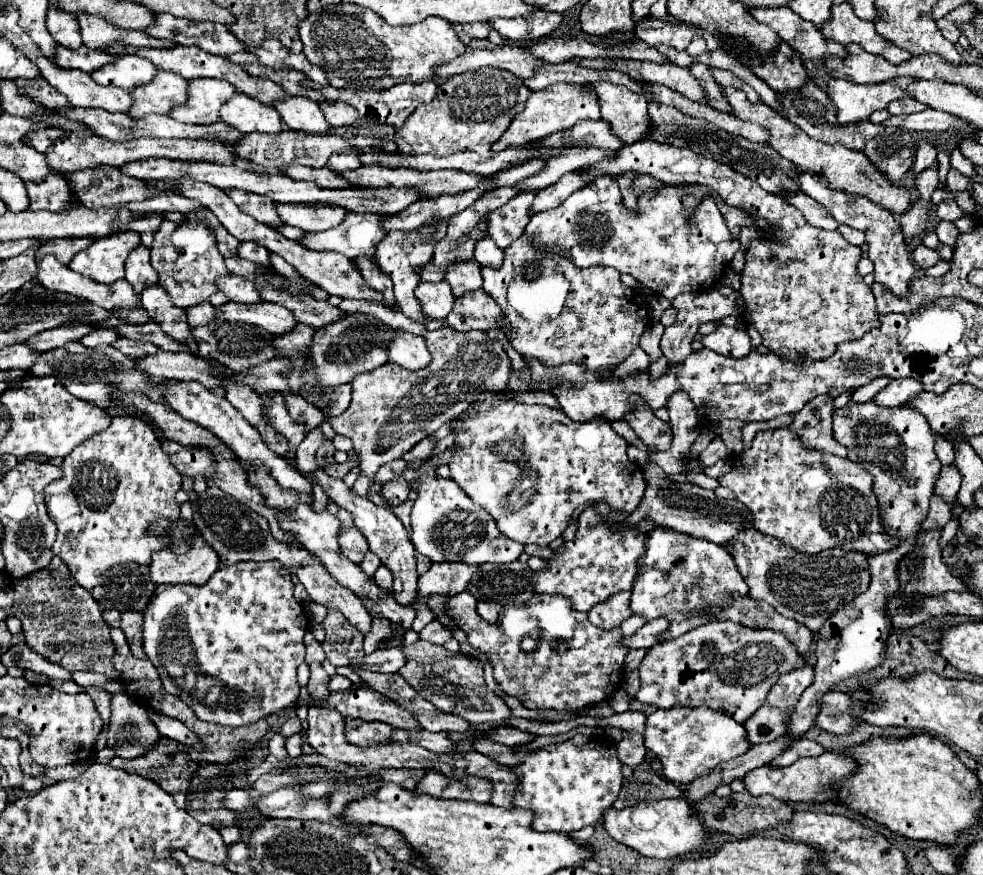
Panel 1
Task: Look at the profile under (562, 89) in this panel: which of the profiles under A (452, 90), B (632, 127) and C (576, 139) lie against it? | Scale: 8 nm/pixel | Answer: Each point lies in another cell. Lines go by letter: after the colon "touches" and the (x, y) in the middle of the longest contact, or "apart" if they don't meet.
A: touches (508, 123)
B: touches (596, 99)
C: touches (569, 128)

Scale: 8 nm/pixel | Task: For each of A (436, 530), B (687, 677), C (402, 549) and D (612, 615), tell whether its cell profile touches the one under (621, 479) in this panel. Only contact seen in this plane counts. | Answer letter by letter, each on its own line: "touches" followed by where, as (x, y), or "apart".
A: touches (487, 511)
B: apart
C: apart
D: apart

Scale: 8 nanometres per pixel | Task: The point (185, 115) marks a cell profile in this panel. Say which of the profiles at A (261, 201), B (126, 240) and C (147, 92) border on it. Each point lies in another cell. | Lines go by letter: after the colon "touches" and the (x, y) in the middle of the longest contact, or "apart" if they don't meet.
A: apart
B: apart
C: touches (185, 98)

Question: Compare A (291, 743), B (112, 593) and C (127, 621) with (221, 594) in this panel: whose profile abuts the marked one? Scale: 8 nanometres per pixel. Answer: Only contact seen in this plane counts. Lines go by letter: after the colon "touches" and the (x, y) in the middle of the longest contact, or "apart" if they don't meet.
A: apart
B: touches (150, 598)
C: touches (141, 636)

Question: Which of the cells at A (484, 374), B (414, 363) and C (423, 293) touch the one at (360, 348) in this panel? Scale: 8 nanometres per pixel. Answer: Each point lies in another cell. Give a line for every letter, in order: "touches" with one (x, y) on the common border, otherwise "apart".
A: touches (369, 372)
B: touches (387, 345)
C: apart

